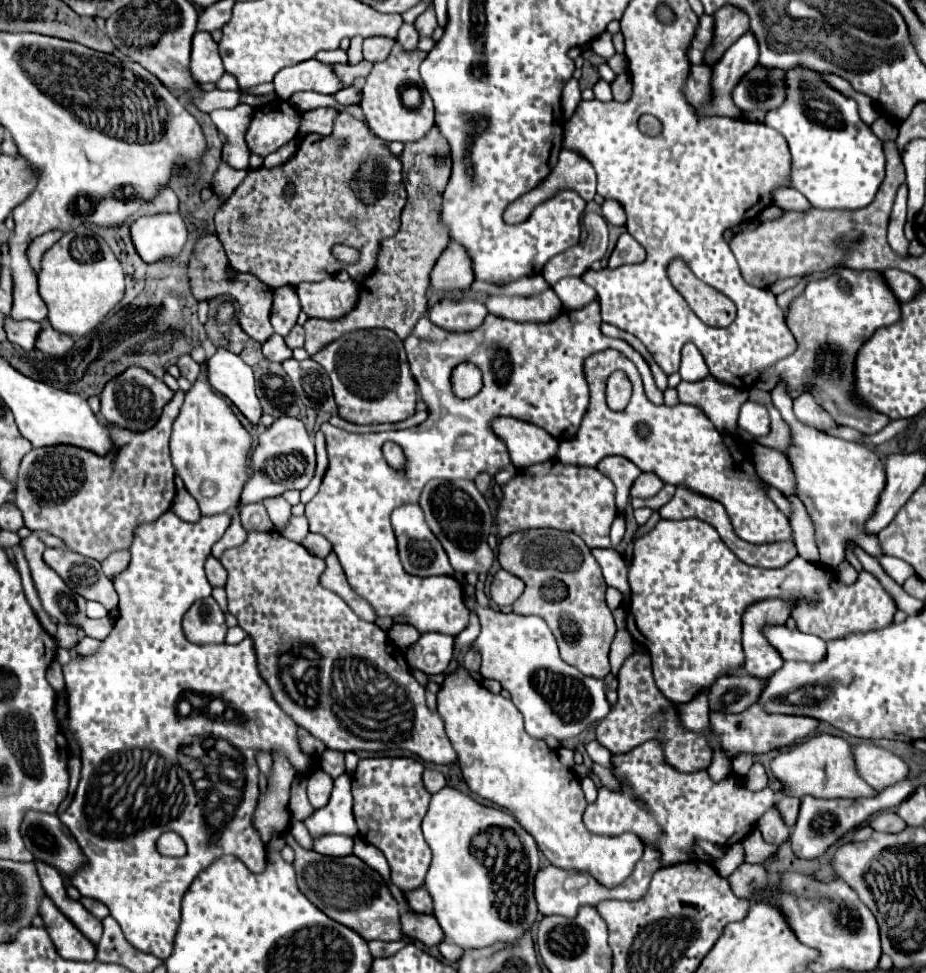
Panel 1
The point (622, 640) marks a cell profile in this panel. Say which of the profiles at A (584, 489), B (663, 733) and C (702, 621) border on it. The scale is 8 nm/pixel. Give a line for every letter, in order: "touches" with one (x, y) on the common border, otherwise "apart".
A: apart
B: touches (624, 662)
C: touches (630, 634)

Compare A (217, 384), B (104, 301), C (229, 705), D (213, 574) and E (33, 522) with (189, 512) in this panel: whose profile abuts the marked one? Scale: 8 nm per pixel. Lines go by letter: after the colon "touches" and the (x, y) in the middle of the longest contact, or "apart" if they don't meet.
A: apart
B: apart
C: touches (183, 519)
D: apart
E: touches (172, 499)

